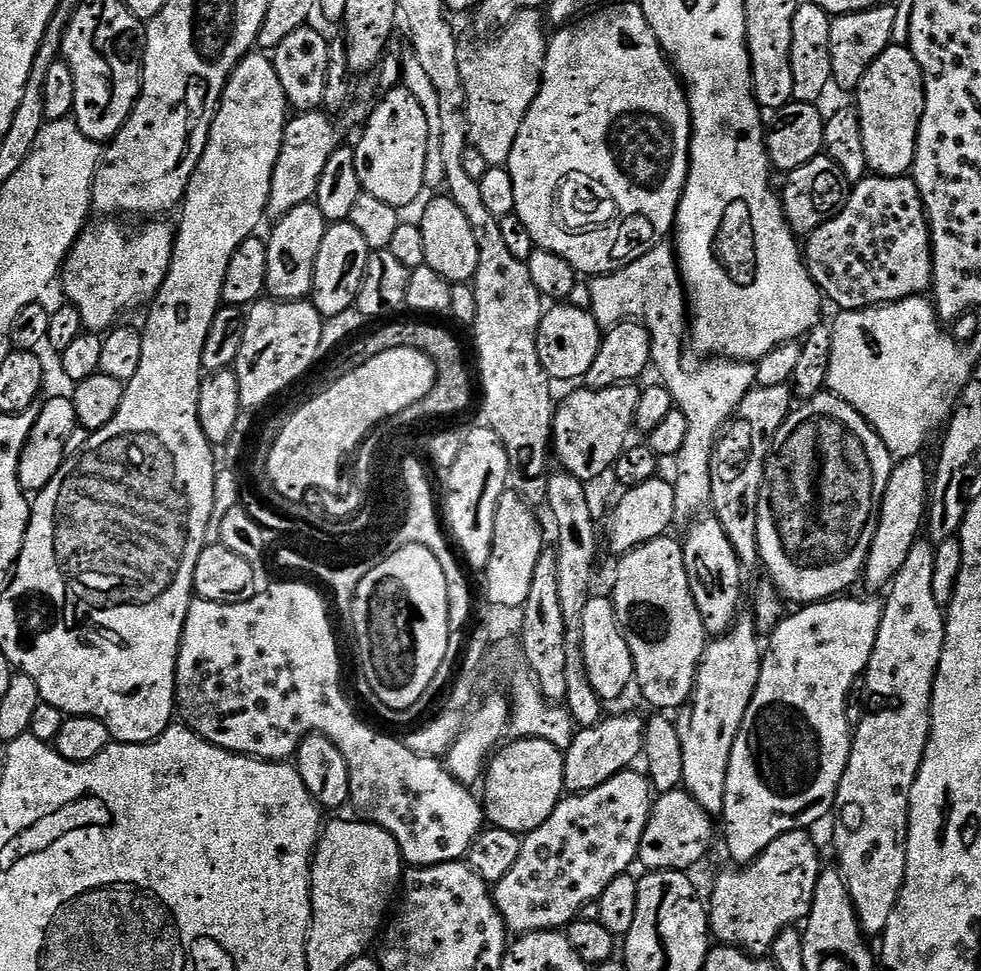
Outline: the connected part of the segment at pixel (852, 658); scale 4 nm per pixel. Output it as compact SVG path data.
M833 598L830 600L821 600L818 604L805 604L803 606L797 607L795 609L796 613L791 616L791 614L785 615L781 619L780 623L772 629L770 635L766 640L766 647L763 649L762 655L760 657L760 673L758 674L758 682L754 686L754 692L750 698L746 710L744 711L744 717L740 723L740 729L736 732L736 737L732 743L732 749L730 750L730 758L728 759L728 769L726 770L726 784L724 786L724 803L722 805L722 813L724 812L724 844L728 847L728 856L733 861L731 862L736 866L743 866L751 862L751 860L762 852L770 844L774 842L774 838L778 838L782 834L793 830L808 830L811 829L811 824L816 824L824 815L831 813L834 808L834 801L836 798L836 791L840 785L840 779L842 774L846 770L846 762L848 761L848 755L852 749L852 738L853 733L850 731L850 724L848 728L848 718L844 714L844 703L848 700L848 691L852 688L852 679L859 677L863 673L864 669L868 666L868 658L872 653L873 642L876 640L877 628L880 625L880 613L882 611L882 604L879 599L877 600L844 600L848 598Z

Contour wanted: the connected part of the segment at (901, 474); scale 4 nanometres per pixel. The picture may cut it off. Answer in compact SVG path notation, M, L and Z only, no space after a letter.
M920 456L903 457L897 463L900 465L888 476L888 485L884 488L884 501L881 504L879 501L878 515L870 532L872 545L868 548L868 569L862 572L863 579L865 576L872 584L887 585L918 539L916 531L921 531L922 528L929 481L922 461Z

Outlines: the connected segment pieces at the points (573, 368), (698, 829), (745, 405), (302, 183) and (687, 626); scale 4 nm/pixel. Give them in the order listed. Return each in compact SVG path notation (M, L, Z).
M560 302L545 311L536 327L536 350L540 364L553 381L579 381L590 370L598 354L602 335L601 325L591 311L575 308L572 302Z
M676 787L673 789L672 792L662 792L659 793L655 797L654 803L649 811L648 814L648 821L646 822L644 829L642 830L641 838L640 838L640 845L638 846L636 850L636 858L639 864L639 867L644 867L644 870L651 870L654 872L662 872L665 870L688 870L688 867L691 866L691 864L696 864L699 862L700 859L703 858L707 848L708 848L708 842L712 836L712 824L710 822L711 817L709 816L709 813L705 812L703 808L701 808L700 804L697 803L695 799L691 795L689 795L688 792L684 791L683 787Z
M788 384L778 386L756 386L742 398L728 421L720 427L720 432L712 443L710 454L710 501L711 515L722 522L726 538L736 549L741 561L755 561L756 550L756 496L764 473L764 457L768 455L772 435L780 423L788 417L794 407L793 392Z
M320 110L300 112L284 125L284 137L280 142L280 153L272 170L272 181L268 186L268 204L266 212L269 217L285 216L294 206L307 204L315 197L318 178L326 158L338 146L336 128L331 115Z
M668 534L659 536L656 540L640 544L637 548L623 553L617 559L620 561L616 564L616 573L612 576L612 592L610 591L612 609L620 633L622 638L626 638L626 646L630 650L635 687L640 687L645 702L653 704L656 710L676 710L688 700L696 677L696 668L700 665L700 655L706 647L704 623L698 614L698 606L694 606L690 582L686 582L682 544L679 539L671 540L670 537Z

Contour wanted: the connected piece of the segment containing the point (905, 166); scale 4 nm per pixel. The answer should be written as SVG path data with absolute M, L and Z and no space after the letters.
M890 43L870 62L862 74L860 84L855 88L854 97L854 111L860 117L860 151L863 163L869 164L871 171L877 176L902 176L911 173L920 115L924 113L924 79L920 74L920 67L914 62L912 52L903 43Z

